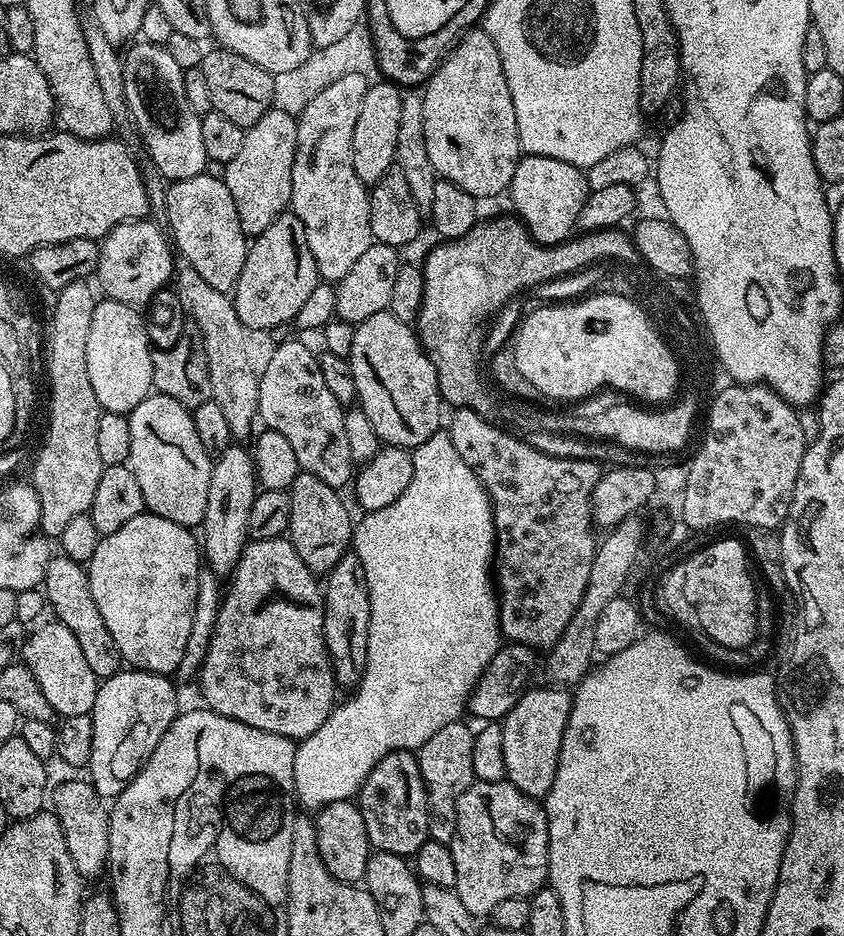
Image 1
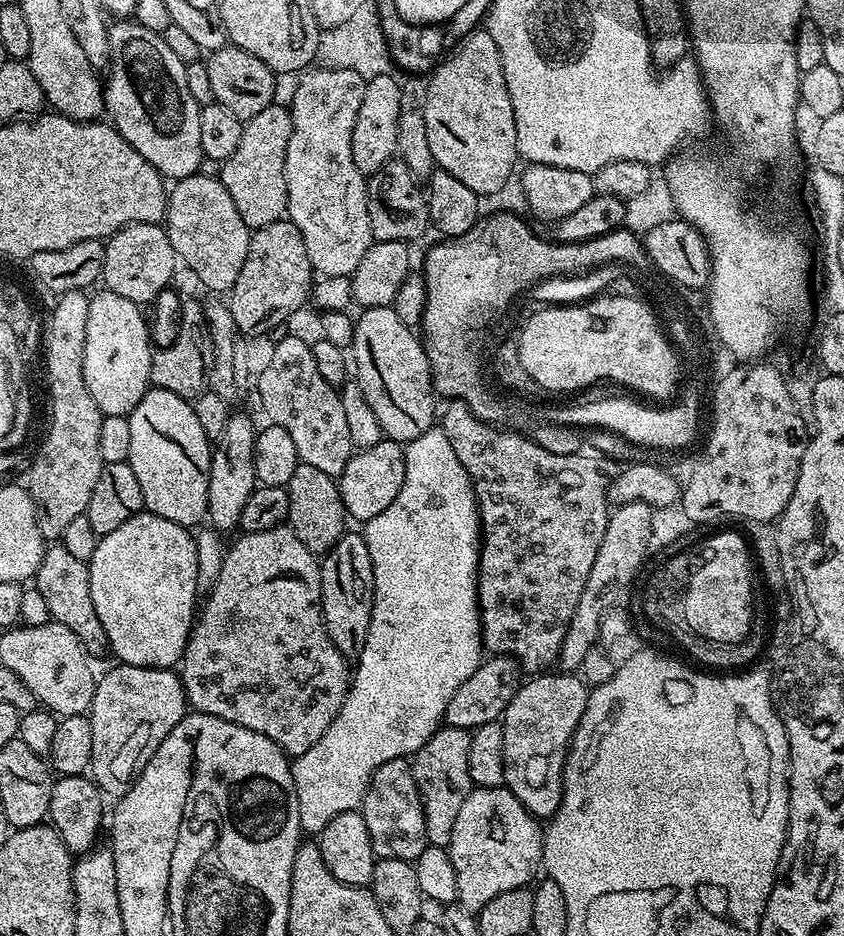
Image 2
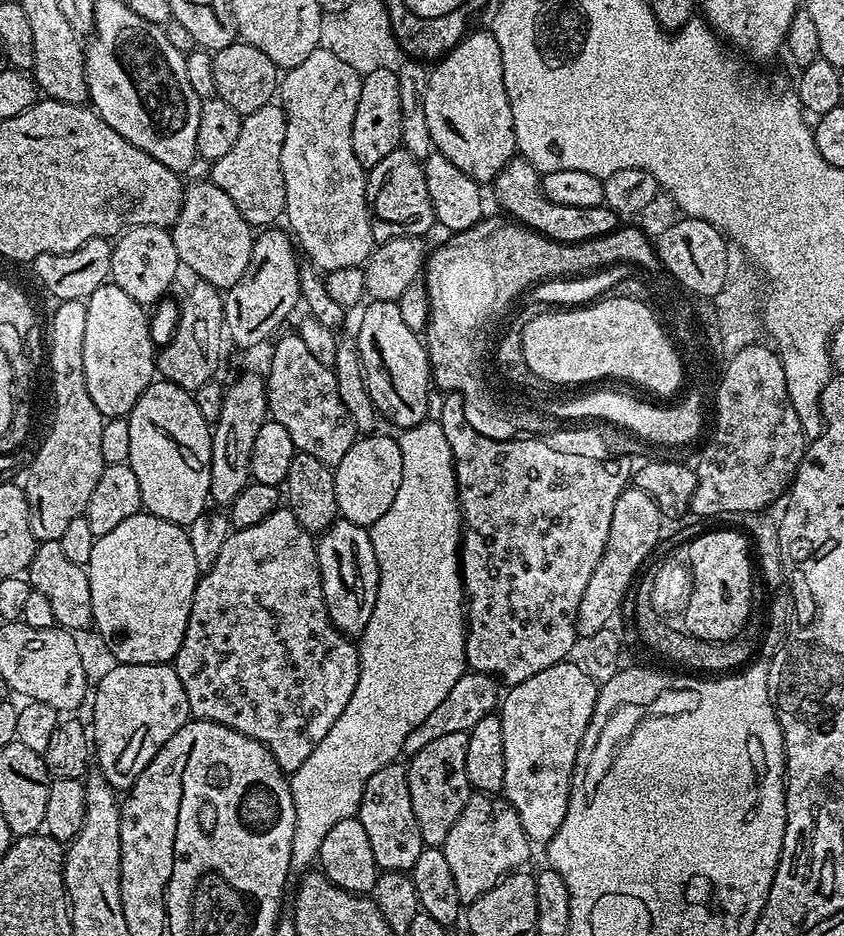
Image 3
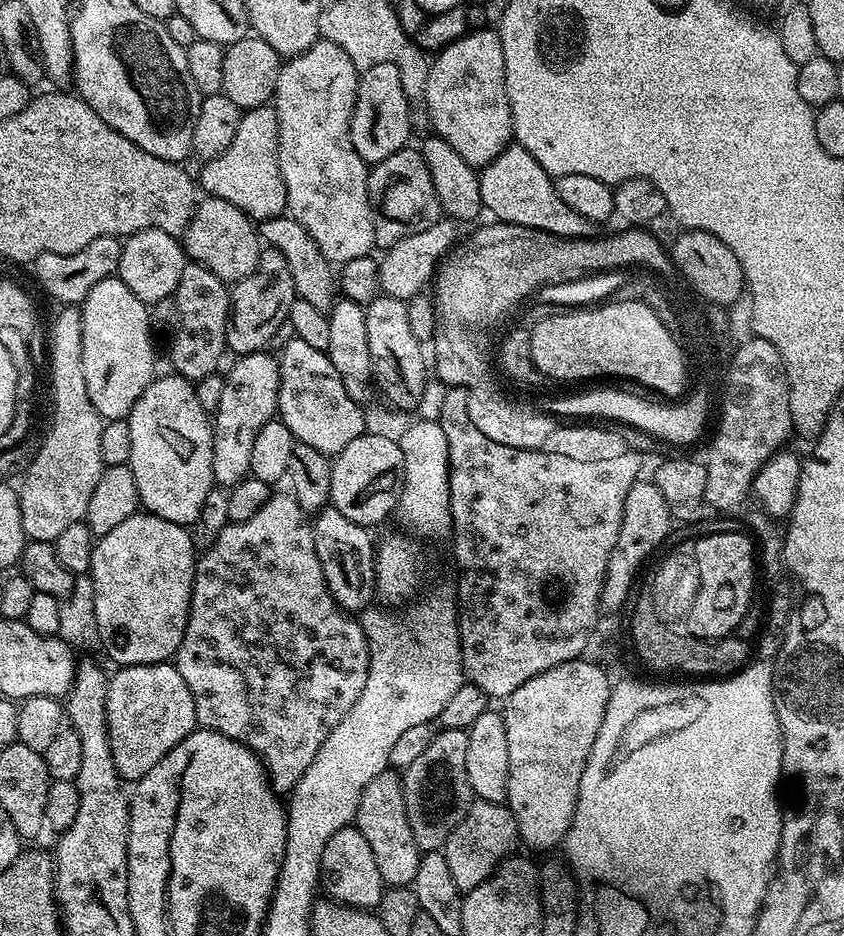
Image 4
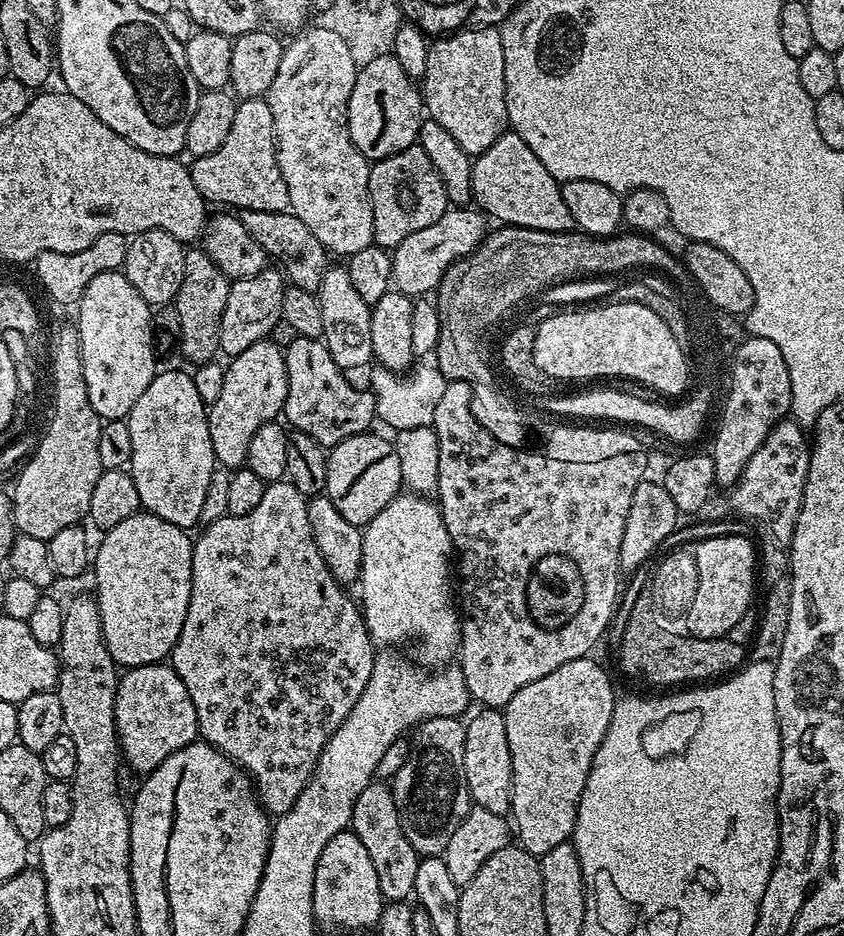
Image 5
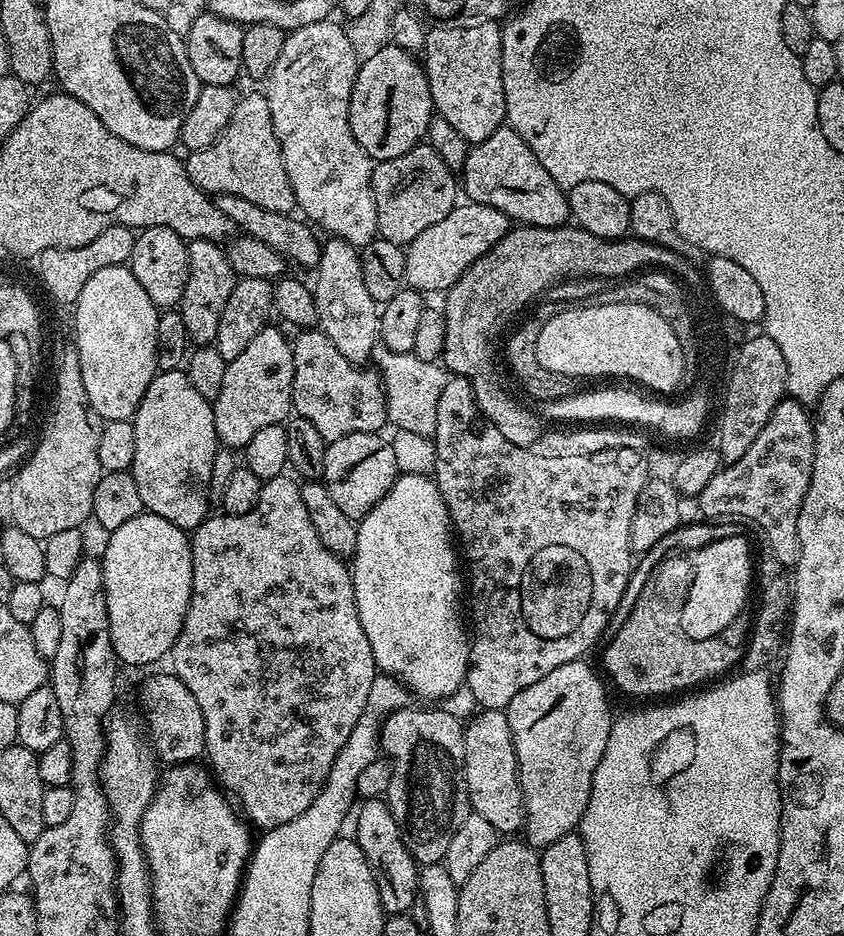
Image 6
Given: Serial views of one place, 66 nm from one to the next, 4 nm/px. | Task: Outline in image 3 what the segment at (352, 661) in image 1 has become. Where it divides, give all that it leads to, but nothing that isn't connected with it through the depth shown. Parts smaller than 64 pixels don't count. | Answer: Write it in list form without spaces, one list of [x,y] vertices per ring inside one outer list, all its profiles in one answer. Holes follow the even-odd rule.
[[[337,518],[325,532],[319,533],[316,540],[316,557],[322,578],[322,594],[326,602],[326,610],[330,614],[330,622],[339,632],[349,638],[359,638],[366,630],[366,622],[370,622],[370,614],[374,614],[374,602],[378,602],[378,558],[374,558],[374,542],[370,542],[368,528],[343,518]]]

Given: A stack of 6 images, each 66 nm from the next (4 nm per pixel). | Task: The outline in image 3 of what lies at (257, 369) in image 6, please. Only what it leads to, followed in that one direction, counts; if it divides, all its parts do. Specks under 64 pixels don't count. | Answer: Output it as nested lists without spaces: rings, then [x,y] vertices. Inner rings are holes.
[[[244,372],[237,378],[236,384],[228,384],[222,414],[212,428],[212,461],[210,462],[209,497],[220,506],[227,506],[238,498],[238,494],[252,480],[250,470],[250,450],[254,450],[254,437],[262,430],[265,420],[269,419],[268,389],[263,375],[256,372]]]

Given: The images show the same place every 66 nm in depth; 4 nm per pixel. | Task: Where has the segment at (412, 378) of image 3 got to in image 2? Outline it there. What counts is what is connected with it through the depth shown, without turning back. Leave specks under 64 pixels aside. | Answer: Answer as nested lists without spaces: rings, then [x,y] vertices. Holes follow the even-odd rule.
[[[390,306],[366,308],[359,314],[350,349],[354,380],[362,394],[366,394],[366,402],[370,402],[370,410],[374,410],[378,418],[378,426],[382,426],[387,439],[397,442],[426,434],[438,420],[438,397],[432,387],[432,371],[421,337],[413,329],[402,326]]]

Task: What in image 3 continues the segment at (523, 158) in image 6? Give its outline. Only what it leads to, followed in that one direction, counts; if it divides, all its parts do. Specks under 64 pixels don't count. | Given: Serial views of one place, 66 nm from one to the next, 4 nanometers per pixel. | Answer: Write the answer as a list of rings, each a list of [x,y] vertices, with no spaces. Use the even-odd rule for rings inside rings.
[[[513,158],[497,174],[494,187],[496,187],[497,202],[508,211],[505,213],[511,219],[563,244],[581,244],[590,238],[610,234],[618,227],[616,212],[604,204],[593,208],[575,208],[574,206],[556,204],[550,198],[546,198],[543,187],[538,183],[536,167],[523,158]]]

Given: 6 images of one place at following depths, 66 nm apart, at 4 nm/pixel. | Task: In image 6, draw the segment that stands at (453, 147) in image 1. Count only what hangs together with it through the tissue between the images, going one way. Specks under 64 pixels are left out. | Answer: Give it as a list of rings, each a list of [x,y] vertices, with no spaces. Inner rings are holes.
[[[494,21],[461,23],[453,23],[451,26],[432,26],[436,28],[429,27],[425,31],[422,67],[428,79],[428,85],[430,86],[430,98],[432,99],[432,107],[435,115],[446,118],[446,122],[450,122],[450,126],[454,126],[454,130],[458,130],[458,134],[462,134],[462,138],[466,138],[469,145],[474,145],[481,144],[486,138],[490,138],[490,134],[494,134],[494,130],[501,128],[506,120],[506,102],[504,101],[504,83],[502,82],[502,38],[500,37],[502,28],[499,23]]]

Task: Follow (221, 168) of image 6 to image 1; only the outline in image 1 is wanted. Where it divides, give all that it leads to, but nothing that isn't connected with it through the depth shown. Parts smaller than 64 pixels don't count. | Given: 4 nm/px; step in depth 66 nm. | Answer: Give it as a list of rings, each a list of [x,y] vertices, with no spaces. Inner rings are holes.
[[[269,108],[258,122],[248,127],[242,138],[240,153],[230,162],[223,165],[222,179],[226,190],[230,190],[230,198],[234,198],[234,206],[238,209],[238,222],[242,226],[245,236],[254,238],[274,222],[292,203],[292,167],[294,166],[294,154],[298,146],[297,117],[286,114],[286,110]]]

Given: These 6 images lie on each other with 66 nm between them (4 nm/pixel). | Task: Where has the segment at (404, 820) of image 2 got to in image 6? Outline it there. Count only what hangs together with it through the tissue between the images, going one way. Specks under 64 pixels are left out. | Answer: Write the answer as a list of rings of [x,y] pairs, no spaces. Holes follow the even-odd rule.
[[[365,799],[359,808],[355,813],[357,816],[354,839],[358,842],[362,854],[366,854],[366,862],[378,886],[378,898],[388,916],[408,914],[414,898],[420,891],[420,868],[408,847],[402,842],[398,822],[394,822],[394,814],[390,814],[387,803],[383,799]]]

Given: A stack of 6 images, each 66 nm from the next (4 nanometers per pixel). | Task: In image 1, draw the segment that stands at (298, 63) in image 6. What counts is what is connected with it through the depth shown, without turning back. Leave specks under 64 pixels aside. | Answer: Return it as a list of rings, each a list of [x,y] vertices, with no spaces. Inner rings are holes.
[[[346,74],[346,78],[338,78],[326,86],[316,97],[300,111],[296,125],[298,126],[298,146],[294,154],[292,167],[292,203],[290,210],[302,222],[306,230],[306,242],[310,242],[310,254],[314,254],[316,269],[321,281],[339,282],[350,274],[354,262],[366,254],[372,243],[370,230],[370,195],[369,189],[354,174],[354,125],[358,122],[358,114],[362,111],[362,98],[366,98],[369,77],[362,74]]]

